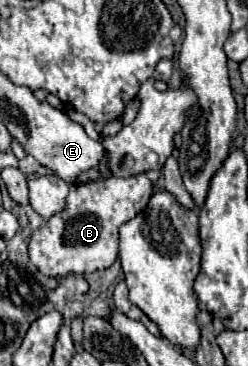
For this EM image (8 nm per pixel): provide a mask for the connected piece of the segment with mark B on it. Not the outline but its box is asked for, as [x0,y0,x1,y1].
[29,173,153,277]

